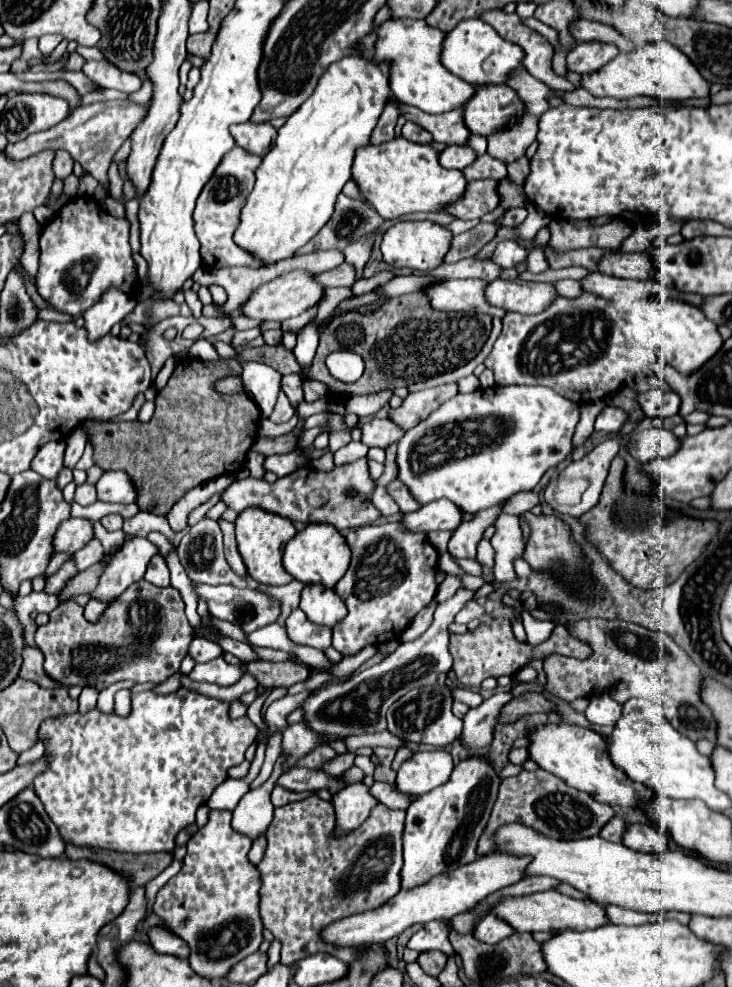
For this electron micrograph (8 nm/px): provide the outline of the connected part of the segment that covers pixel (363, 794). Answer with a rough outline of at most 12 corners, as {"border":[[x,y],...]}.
{"border":[[358,782],[332,796],[336,830],[346,836],[378,800]]}

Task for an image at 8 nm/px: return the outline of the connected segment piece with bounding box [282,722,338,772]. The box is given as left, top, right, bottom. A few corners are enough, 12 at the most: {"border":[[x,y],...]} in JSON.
{"border":[[306,722],[282,734],[282,770],[338,736],[320,734]]}

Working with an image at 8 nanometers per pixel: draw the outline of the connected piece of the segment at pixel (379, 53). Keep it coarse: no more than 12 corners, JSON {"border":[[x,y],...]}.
{"border":[[386,20],[372,60],[390,90],[428,114],[462,108],[474,86],[440,64],[444,32]]}

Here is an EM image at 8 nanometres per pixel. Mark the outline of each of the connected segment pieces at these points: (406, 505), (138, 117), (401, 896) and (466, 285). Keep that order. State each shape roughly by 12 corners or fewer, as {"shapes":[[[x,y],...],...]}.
{"shapes":[[[400,480],[388,486],[400,512],[408,514],[420,508]],[[132,100],[94,102],[28,140],[10,160],[66,150],[108,192],[110,160],[146,118]],[[506,852],[400,890],[322,930],[334,946],[382,944],[450,920],[526,878]],[[438,280],[422,292],[436,310],[482,312],[484,304],[484,280]]]}

